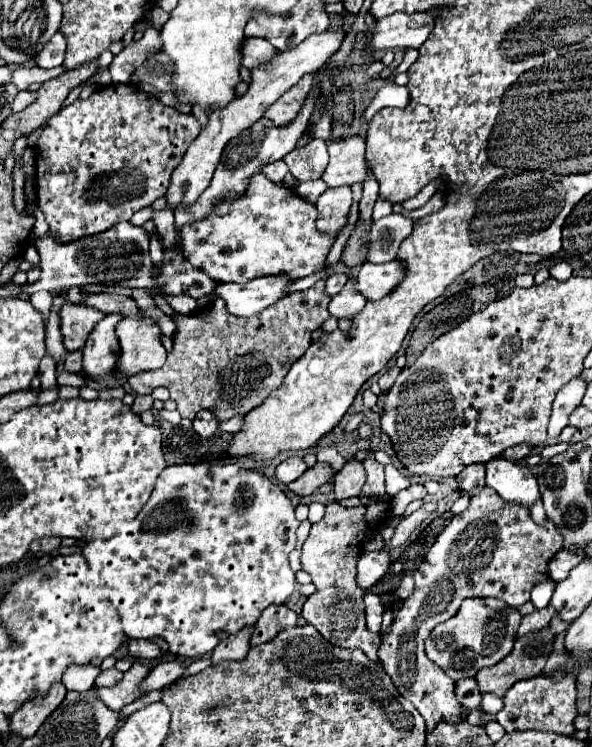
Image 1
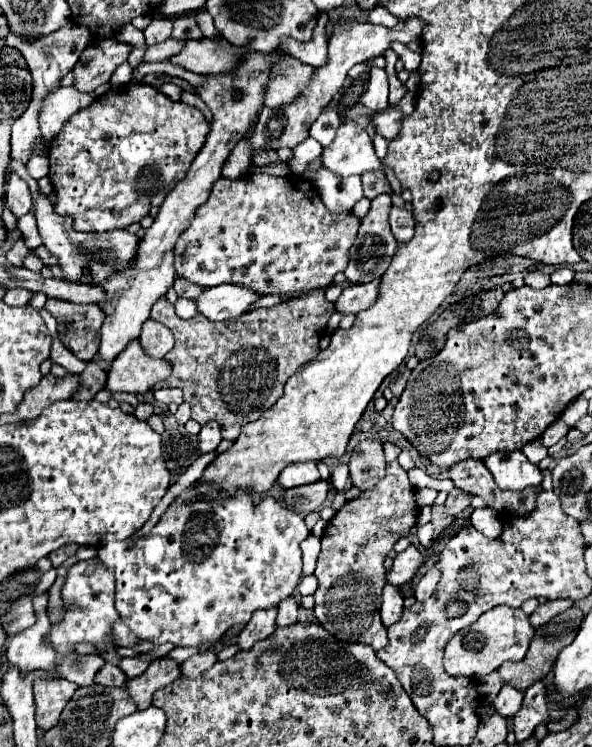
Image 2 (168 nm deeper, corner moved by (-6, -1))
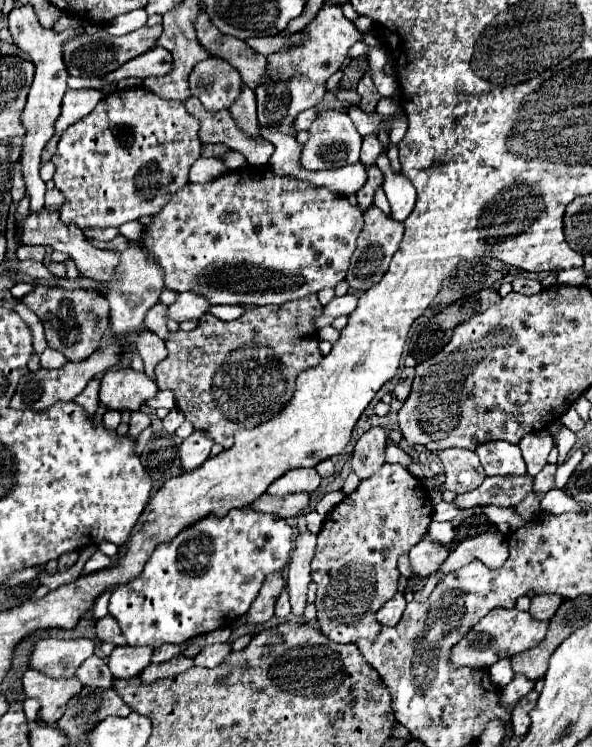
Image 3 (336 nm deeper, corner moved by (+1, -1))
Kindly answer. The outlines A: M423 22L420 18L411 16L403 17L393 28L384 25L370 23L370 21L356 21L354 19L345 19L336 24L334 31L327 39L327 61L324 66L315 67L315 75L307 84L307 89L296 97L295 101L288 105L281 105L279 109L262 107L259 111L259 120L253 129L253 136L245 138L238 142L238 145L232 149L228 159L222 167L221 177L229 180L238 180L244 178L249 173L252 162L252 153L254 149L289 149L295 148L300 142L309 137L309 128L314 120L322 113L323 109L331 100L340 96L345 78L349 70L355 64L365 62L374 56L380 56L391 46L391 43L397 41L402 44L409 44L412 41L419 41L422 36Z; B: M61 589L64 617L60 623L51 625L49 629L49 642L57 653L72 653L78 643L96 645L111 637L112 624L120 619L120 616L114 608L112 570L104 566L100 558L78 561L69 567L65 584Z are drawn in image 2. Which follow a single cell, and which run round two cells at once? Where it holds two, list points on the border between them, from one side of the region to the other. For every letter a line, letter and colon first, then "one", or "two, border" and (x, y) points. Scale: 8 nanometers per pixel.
A: one
B: one

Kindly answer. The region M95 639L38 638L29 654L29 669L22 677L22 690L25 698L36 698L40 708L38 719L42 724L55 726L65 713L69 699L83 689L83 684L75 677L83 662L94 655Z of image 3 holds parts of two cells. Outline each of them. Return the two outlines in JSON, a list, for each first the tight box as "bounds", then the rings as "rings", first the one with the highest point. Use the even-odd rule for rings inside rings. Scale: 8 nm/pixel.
[{"bounds":[29,638,95,678],"rings":[[[38,638],[29,654],[29,669],[50,678],[73,678],[83,662],[94,655],[95,639]]]},{"bounds":[22,670,83,727],"rings":[[[27,670],[22,677],[24,697],[39,701],[38,719],[49,727],[56,725],[69,699],[82,689],[83,684],[77,677],[50,678],[38,670]]]}]

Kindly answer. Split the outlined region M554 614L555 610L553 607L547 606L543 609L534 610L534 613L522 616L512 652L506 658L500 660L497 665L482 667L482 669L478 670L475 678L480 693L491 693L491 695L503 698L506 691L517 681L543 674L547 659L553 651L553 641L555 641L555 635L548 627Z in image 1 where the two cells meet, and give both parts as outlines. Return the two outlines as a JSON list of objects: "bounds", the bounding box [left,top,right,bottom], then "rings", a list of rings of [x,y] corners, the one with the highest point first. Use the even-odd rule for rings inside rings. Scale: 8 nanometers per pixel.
[{"bounds":[517,607,555,638],"rings":[[[546,607],[543,609],[536,609],[534,613],[522,616],[521,623],[517,631],[517,638],[525,637],[529,633],[538,632],[546,628],[552,617],[554,617],[555,610],[553,607]]]},{"bounds":[475,626,555,698],"rings":[[[548,626],[541,631],[529,633],[529,635],[526,635],[525,637],[515,639],[512,652],[508,654],[506,658],[500,660],[497,665],[482,667],[482,669],[478,670],[475,678],[480,693],[491,693],[491,695],[503,698],[506,691],[508,691],[508,689],[517,681],[543,674],[547,659],[553,651],[553,641],[555,641],[555,635]]]}]

